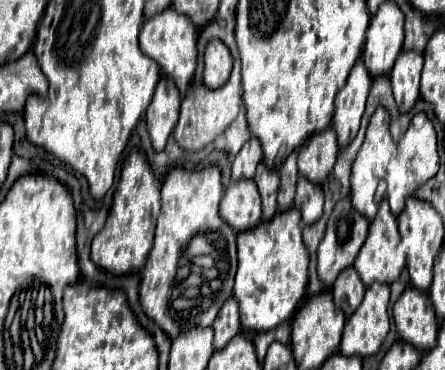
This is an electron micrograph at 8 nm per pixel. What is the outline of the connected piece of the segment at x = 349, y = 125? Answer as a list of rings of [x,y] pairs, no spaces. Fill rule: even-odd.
[[[357,59],[345,81],[345,87],[337,93],[335,99],[333,127],[337,131],[337,141],[341,147],[345,147],[359,131],[369,87],[371,87],[371,75],[365,69],[365,63]]]

